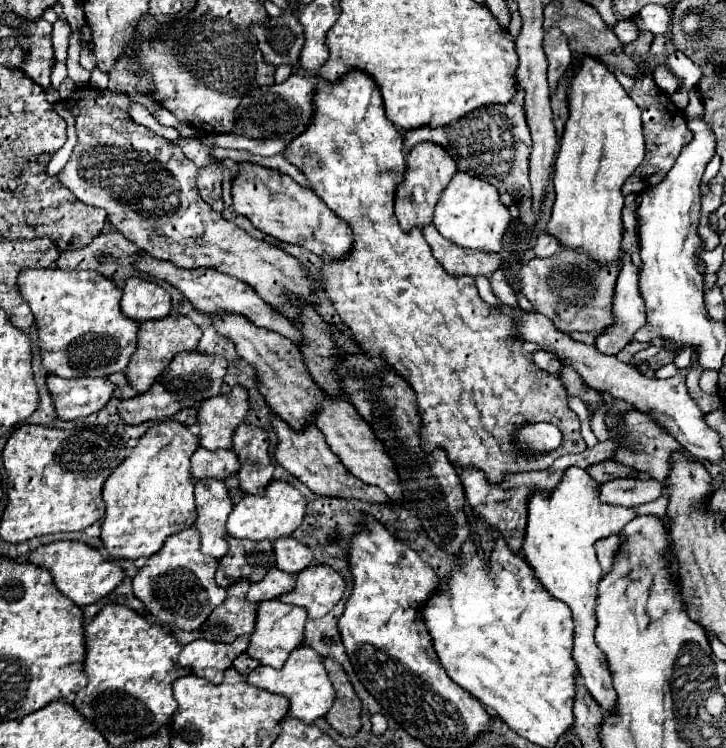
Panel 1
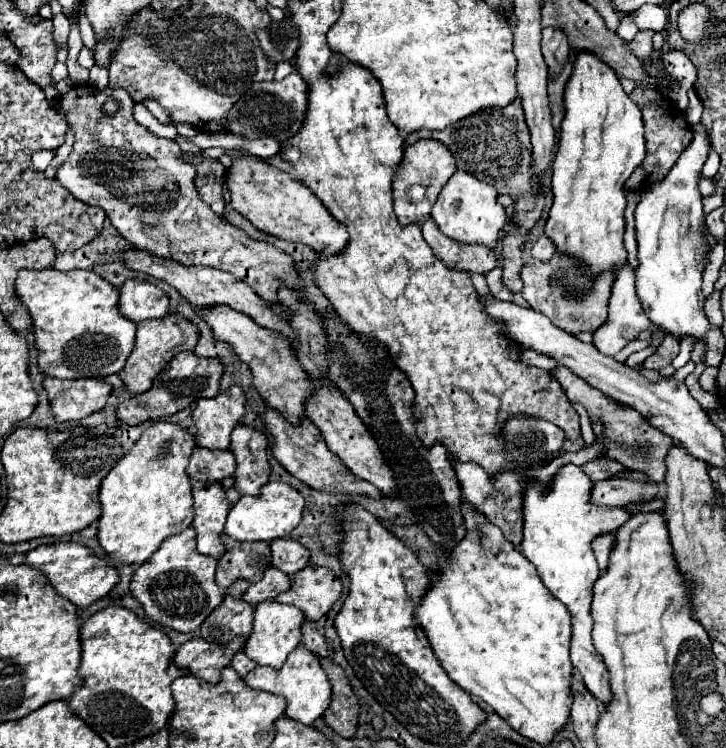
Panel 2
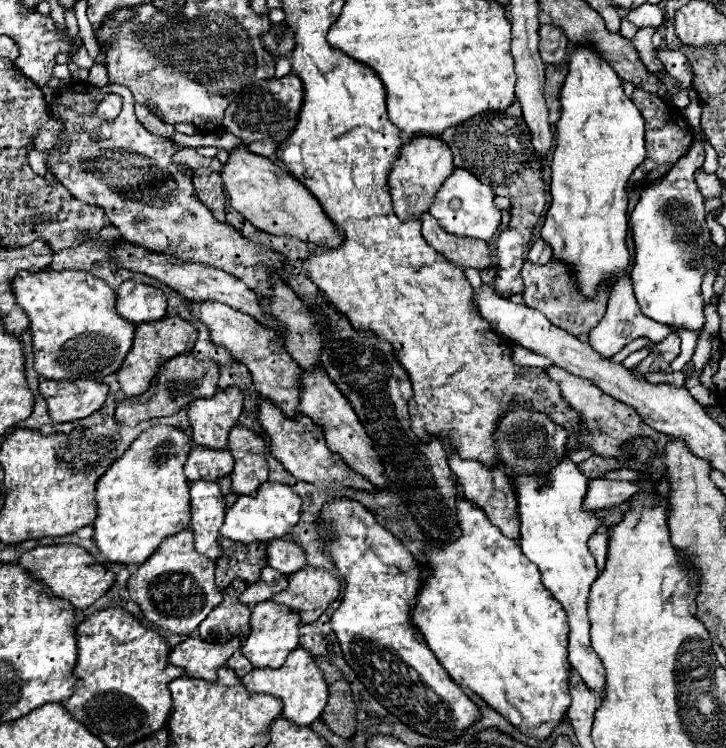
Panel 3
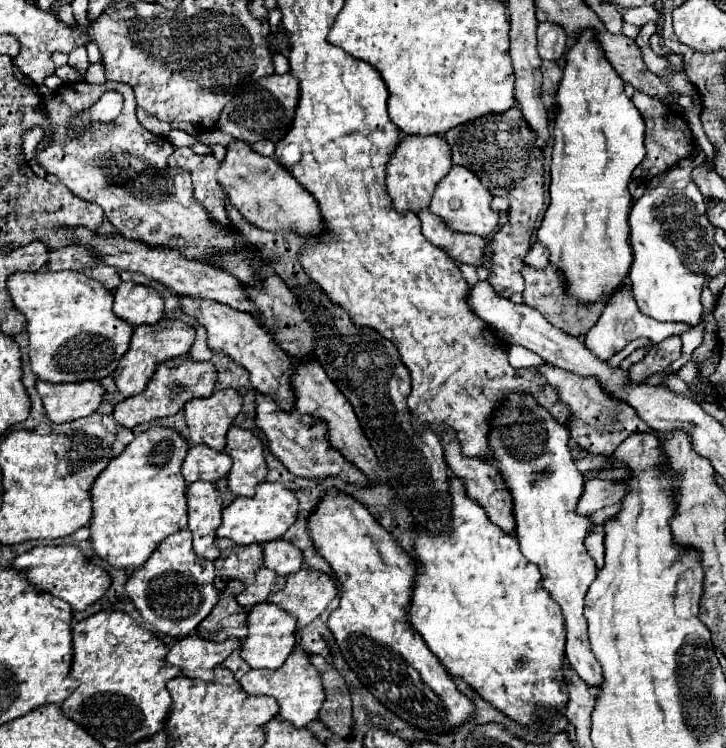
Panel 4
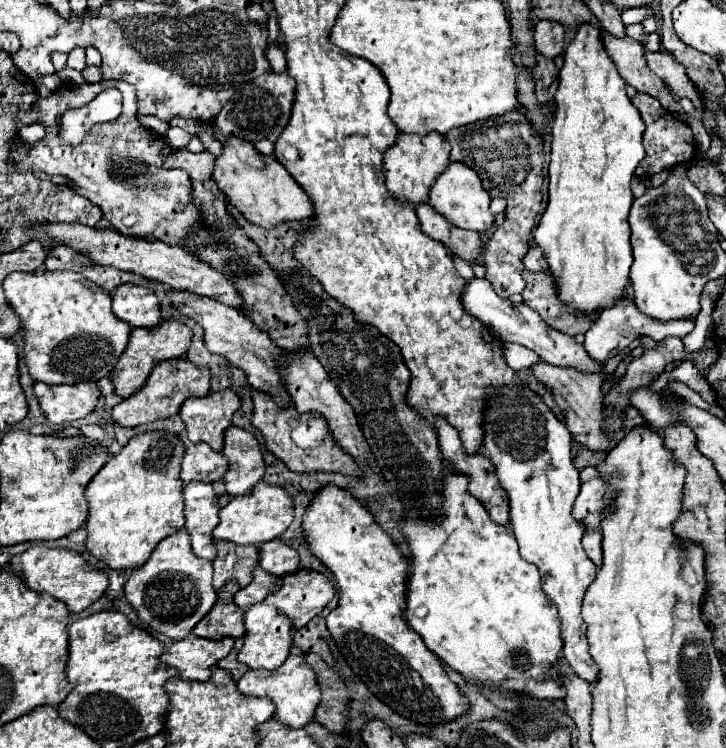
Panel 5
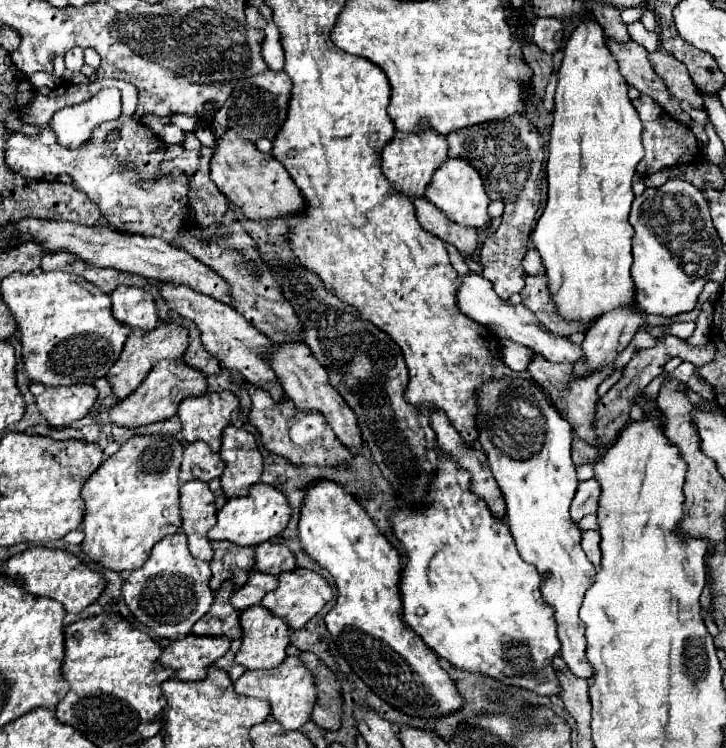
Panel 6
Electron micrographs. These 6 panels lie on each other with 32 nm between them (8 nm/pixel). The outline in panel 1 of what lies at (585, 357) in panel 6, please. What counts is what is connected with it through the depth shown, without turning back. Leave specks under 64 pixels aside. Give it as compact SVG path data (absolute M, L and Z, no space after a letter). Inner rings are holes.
M626 254L616 280L616 288L614 288L614 300L612 300L614 322L606 326L596 338L596 348L602 354L618 354L628 342L632 342L634 334L642 326L646 326L644 300L640 300L640 294L638 294L636 272L638 268L632 266Z

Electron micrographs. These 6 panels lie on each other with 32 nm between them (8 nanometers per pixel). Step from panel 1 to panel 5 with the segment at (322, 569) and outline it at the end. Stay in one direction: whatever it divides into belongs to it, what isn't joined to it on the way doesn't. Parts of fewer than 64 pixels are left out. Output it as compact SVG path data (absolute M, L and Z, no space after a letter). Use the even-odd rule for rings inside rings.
M296 570L282 576L280 590L268 594L264 604L274 606L280 614L292 620L294 628L302 628L334 598L334 588L328 578L314 570Z

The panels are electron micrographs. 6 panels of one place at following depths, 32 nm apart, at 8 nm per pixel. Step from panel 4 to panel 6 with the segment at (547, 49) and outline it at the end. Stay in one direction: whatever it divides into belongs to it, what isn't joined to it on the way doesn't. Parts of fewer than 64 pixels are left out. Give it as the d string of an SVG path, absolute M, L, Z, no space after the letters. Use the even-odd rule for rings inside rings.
M536 18L534 22L534 32L532 32L532 40L544 50L544 52L554 52L560 46L562 40L562 22L556 18Z

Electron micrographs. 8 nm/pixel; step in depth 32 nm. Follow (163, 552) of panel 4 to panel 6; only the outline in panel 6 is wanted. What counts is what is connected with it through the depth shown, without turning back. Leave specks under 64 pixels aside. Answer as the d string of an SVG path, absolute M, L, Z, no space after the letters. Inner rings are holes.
M176 532L160 540L144 566L130 572L122 586L122 598L132 612L138 626L150 628L152 638L160 640L182 640L190 634L190 628L204 612L208 612L214 594L208 586L208 562L196 560L188 552L188 544L182 532Z

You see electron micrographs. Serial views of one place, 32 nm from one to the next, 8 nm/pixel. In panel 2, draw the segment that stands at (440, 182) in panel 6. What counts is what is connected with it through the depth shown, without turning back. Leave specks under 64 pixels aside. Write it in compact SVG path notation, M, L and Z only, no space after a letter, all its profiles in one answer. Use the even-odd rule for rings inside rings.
M456 170L454 176L440 190L438 200L432 208L432 218L436 220L438 228L454 240L466 244L484 244L488 248L494 248L506 220L506 212L496 202L496 196L498 194L490 184L478 182L478 178L474 178L472 174Z

